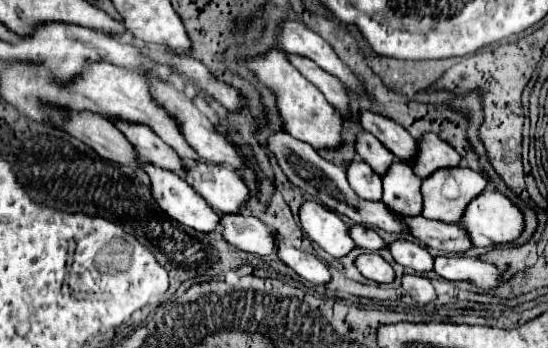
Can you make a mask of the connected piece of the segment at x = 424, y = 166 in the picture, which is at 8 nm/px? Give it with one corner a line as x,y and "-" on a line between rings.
432,132
424,134
424,138
418,140
418,152
410,160
410,168
418,178
430,176
436,168
458,166
458,164
460,164
460,154
448,142
444,142

